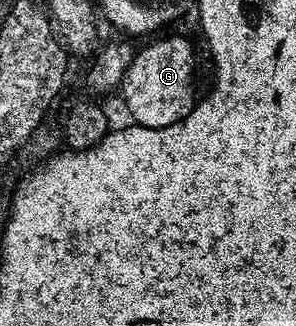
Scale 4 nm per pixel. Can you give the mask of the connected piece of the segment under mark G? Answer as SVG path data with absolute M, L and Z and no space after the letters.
M166 36L151 39L135 51L132 62L126 67L126 76L122 79L120 93L126 108L130 111L130 120L142 124L145 128L163 128L172 126L177 120L183 120L196 103L194 96L194 48L182 36Z

